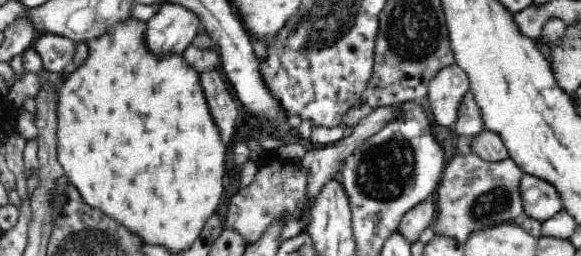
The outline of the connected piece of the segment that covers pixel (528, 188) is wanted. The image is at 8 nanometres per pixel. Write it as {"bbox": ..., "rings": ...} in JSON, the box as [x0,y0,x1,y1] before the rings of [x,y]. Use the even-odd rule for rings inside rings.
{"bbox":[518,174,563,223],"rings":[[[524,174],[518,190],[524,208],[523,216],[540,223],[548,221],[563,208],[563,199],[558,190],[545,179]]]}

